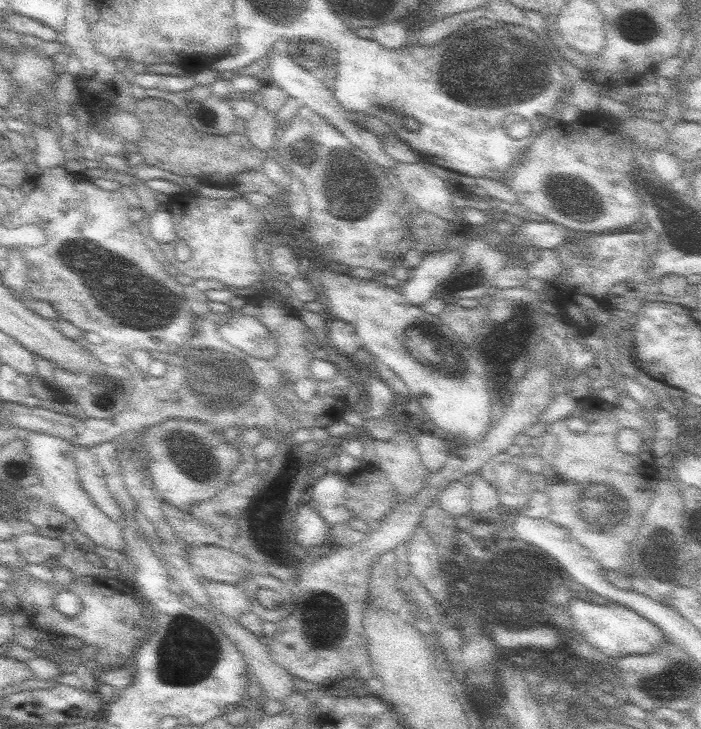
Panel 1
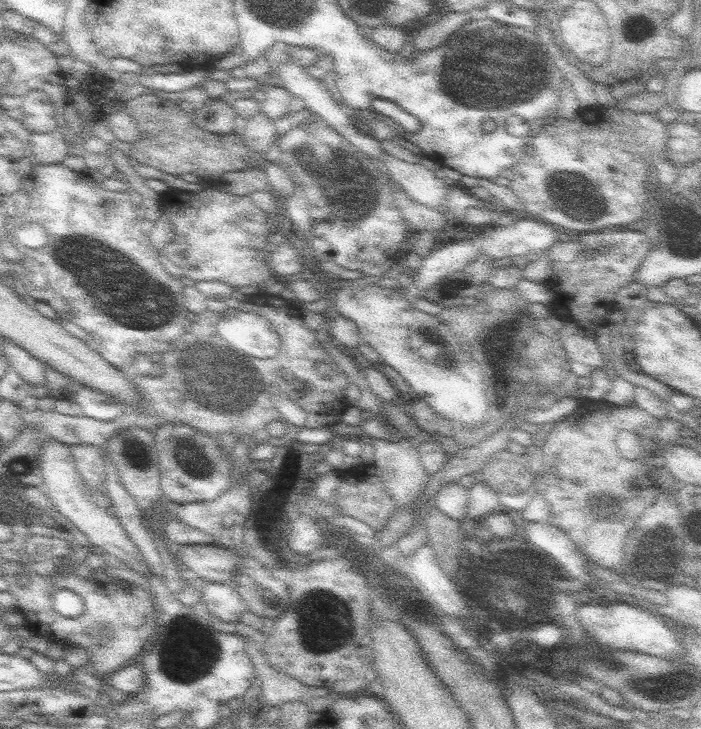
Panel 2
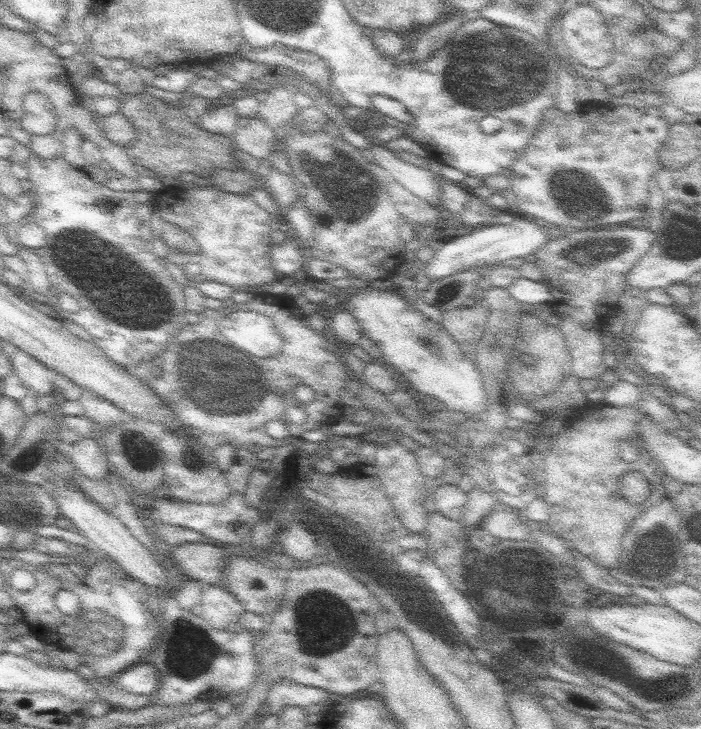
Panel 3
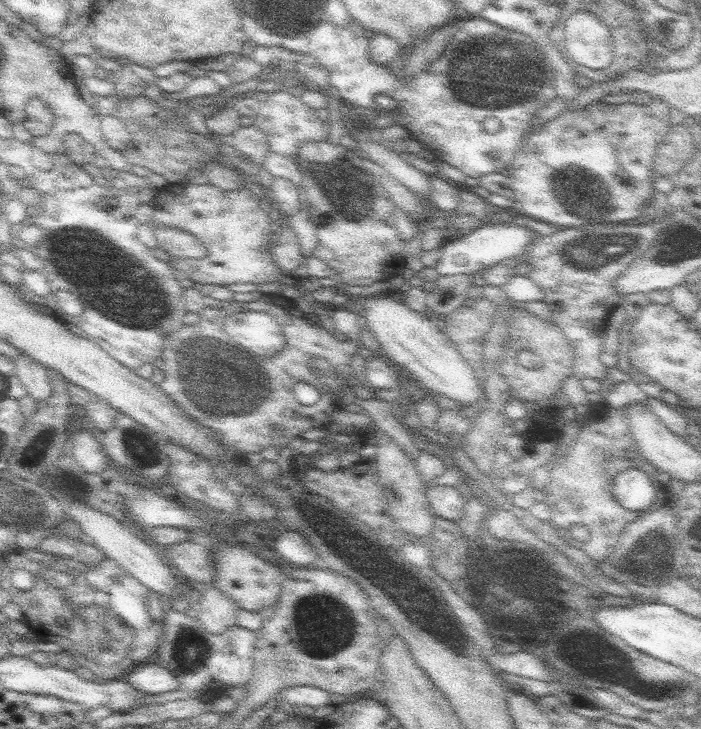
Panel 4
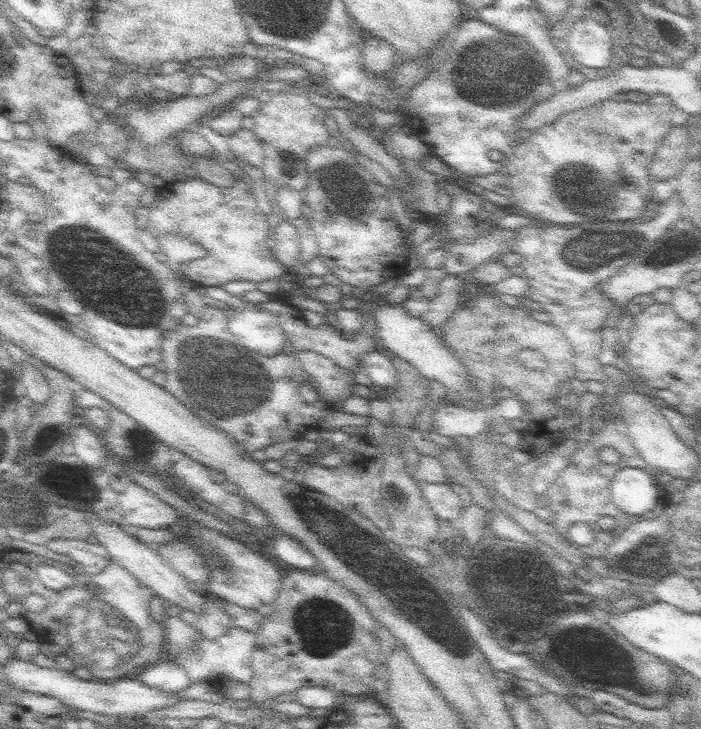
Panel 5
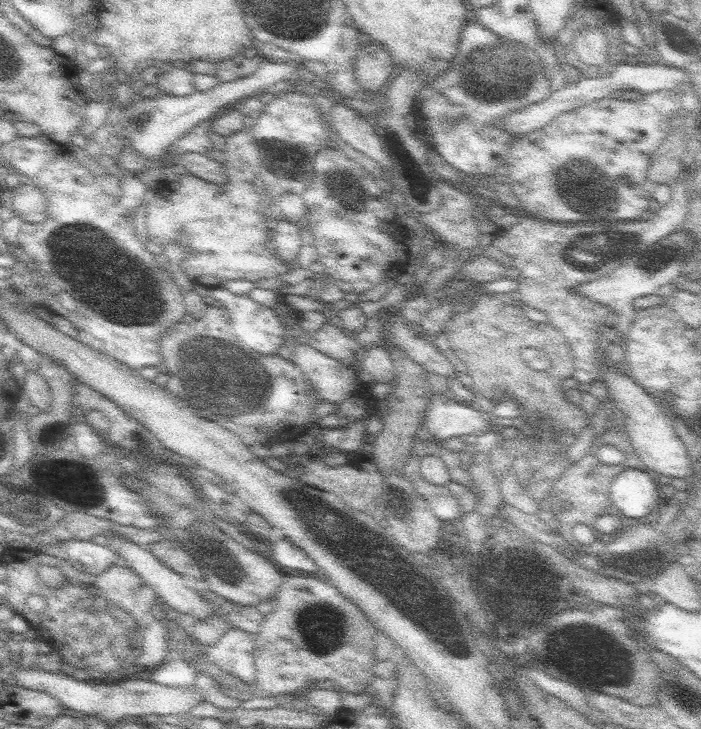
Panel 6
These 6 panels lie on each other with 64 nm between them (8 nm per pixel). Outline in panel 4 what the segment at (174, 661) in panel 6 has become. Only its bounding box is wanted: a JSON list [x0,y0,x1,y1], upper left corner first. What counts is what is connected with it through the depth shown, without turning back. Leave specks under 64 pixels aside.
[125,662,181,694]

